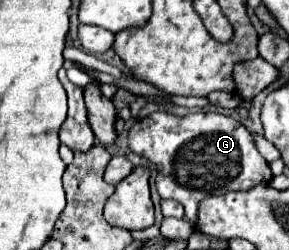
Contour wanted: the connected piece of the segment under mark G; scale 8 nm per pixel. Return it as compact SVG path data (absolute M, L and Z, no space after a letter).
M155 111L145 119L135 121L135 125L129 129L129 149L157 167L159 195L163 199L179 201L185 207L187 221L193 225L197 223L197 207L205 197L229 191L249 191L263 181L271 181L269 163L255 149L251 133L237 119L223 113L189 113L185 117L177 117L167 111Z

